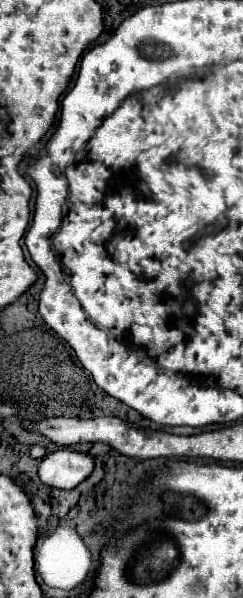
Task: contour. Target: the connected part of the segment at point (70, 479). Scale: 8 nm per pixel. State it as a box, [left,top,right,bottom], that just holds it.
[40,449,94,489]

